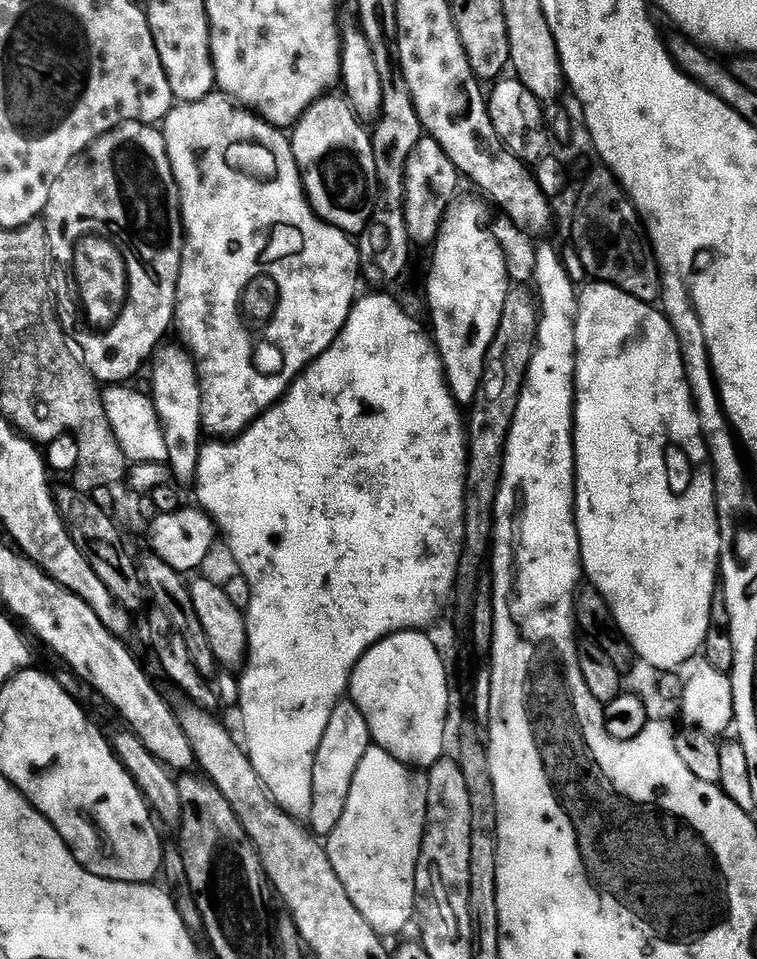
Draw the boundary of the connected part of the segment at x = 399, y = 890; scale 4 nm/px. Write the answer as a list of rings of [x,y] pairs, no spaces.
[[[373,746],[369,748],[356,771],[354,782],[352,783],[352,790],[348,793],[348,801],[346,802],[344,813],[338,822],[338,826],[334,826],[332,833],[326,837],[328,857],[330,858],[331,865],[334,866],[334,872],[338,874],[340,880],[344,881],[346,892],[350,894],[350,900],[354,902],[354,906],[358,906],[358,912],[366,918],[366,922],[370,922],[372,929],[382,938],[389,938],[388,936],[394,935],[395,932],[402,931],[403,928],[411,922],[412,916],[414,920],[414,917],[418,912],[418,884],[416,881],[418,873],[416,874],[416,867],[418,867],[419,864],[422,864],[424,837],[428,831],[428,825],[430,823],[430,792],[428,796],[428,788],[430,789],[430,781],[427,775],[421,774],[415,768],[408,767],[407,764],[398,762],[398,758],[394,758],[386,750]]]

